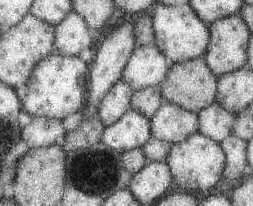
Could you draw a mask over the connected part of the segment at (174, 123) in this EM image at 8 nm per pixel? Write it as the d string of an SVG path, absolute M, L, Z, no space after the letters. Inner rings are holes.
M162 101L149 118L150 136L153 139L176 144L196 132L196 113L187 112L175 104Z

